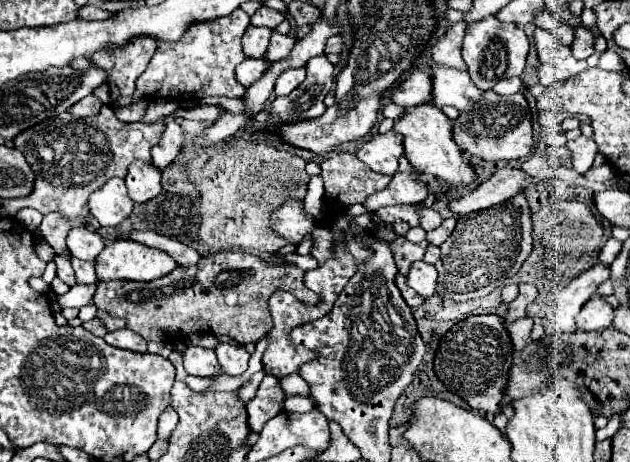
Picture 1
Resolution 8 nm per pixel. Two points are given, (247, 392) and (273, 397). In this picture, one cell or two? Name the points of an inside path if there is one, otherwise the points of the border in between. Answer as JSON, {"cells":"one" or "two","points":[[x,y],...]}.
{"cells":"two","points":[[246,405],[248,405],[256,397],[258,388],[260,387],[262,380],[264,379],[265,373]]}

